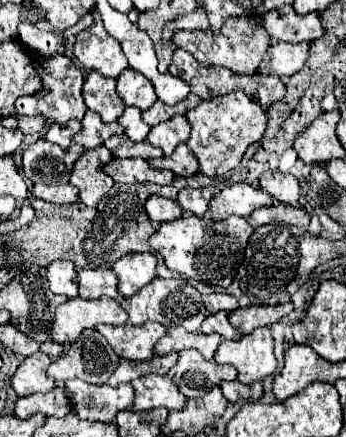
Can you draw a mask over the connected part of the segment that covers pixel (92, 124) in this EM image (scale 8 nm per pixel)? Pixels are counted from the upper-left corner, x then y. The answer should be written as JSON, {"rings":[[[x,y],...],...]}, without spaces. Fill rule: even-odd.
{"rings":[[[87,111],[81,123],[83,123],[83,129],[73,137],[73,143],[83,145],[85,149],[95,149],[103,145],[111,135],[123,133],[123,127],[119,123],[105,123],[93,111]]]}

